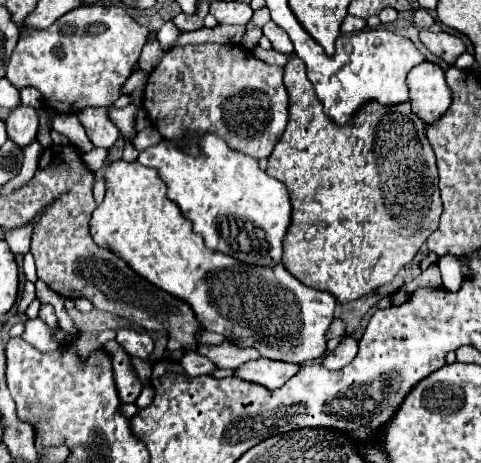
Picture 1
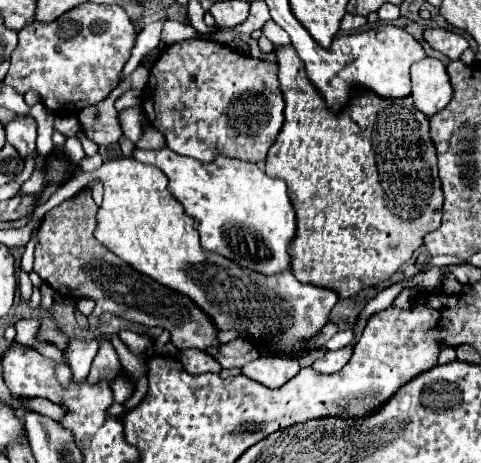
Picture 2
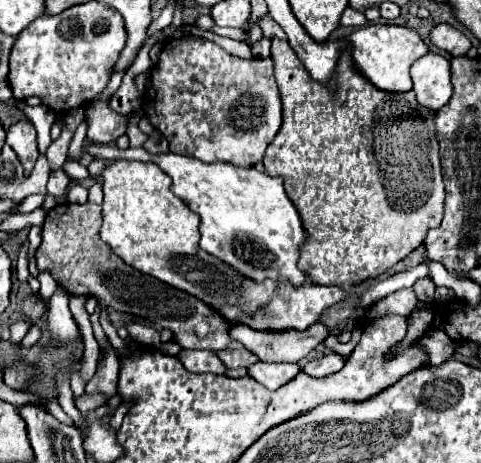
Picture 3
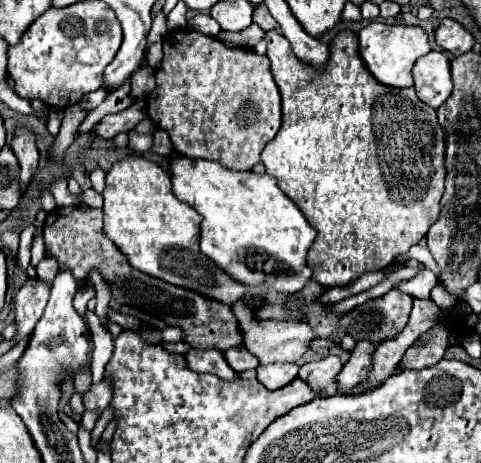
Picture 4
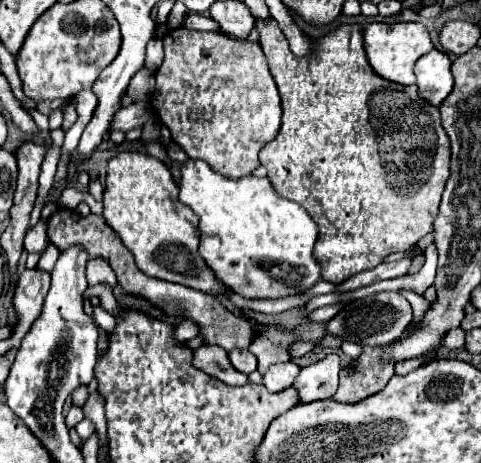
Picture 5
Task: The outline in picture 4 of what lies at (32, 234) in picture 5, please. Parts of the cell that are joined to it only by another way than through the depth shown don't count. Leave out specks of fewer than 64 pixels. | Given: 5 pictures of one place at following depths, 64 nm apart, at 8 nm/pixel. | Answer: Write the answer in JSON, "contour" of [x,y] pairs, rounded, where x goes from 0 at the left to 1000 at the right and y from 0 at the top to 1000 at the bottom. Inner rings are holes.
{"contour":[[[87,503],[69,512],[64,529],[64,564],[62,570],[73,579],[83,562],[91,555],[96,542],[91,516]]]}

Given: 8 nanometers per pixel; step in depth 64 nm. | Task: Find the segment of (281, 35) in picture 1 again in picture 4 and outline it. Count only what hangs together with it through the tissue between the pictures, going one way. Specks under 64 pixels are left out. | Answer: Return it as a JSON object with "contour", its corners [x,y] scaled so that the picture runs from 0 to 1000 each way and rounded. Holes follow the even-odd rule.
{"contour":[[[553,9],[528,13],[528,48],[532,48],[549,69],[557,69],[557,65],[578,65],[578,69],[582,69],[582,60],[574,56],[574,43],[561,35]]]}

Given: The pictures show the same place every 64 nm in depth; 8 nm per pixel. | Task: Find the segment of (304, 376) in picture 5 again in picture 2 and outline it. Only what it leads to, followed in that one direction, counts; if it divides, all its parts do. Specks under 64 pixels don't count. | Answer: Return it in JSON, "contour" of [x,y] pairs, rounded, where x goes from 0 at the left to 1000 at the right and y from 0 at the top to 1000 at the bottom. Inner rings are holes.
{"contour":[[[732,743],[699,756],[699,760],[678,760],[665,778],[657,778],[644,795],[657,799],[657,803],[669,803],[669,808],[690,808],[690,803],[703,803],[711,799],[711,790],[723,782],[723,773],[732,769]]]}

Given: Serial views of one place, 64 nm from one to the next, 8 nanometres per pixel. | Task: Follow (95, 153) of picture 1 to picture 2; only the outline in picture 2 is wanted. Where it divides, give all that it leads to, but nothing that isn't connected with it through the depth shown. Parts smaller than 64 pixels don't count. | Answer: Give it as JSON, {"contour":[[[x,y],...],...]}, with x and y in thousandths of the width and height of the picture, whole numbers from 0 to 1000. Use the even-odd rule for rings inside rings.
{"contour":[[[200,333],[200,337],[191,337],[191,341],[166,346],[166,363],[170,363],[175,371],[195,371],[195,367],[204,367],[204,363],[212,359],[212,350],[216,350],[212,333]]]}

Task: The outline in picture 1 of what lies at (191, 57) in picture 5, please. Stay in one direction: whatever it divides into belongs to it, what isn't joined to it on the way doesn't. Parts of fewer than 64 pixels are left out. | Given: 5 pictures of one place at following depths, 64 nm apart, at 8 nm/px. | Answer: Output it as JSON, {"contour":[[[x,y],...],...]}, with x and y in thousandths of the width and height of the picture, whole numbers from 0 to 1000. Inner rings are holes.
{"contour":[[[391,95],[353,104],[333,138],[312,156],[295,229],[308,255],[320,259],[324,281],[345,302],[366,302],[374,324],[395,337],[416,337],[416,302],[428,289],[445,289],[491,328],[532,346],[557,341],[599,263],[599,203],[586,177],[586,147],[528,125],[499,95]]]}

